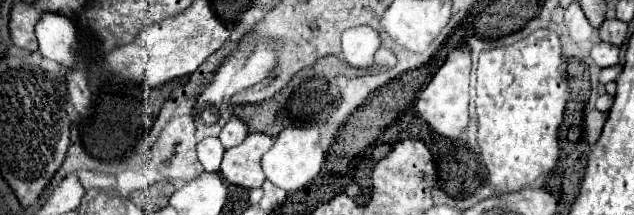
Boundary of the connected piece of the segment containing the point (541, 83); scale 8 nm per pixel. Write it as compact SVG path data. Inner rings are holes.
M536 30L514 46L500 46L480 54L476 82L478 144L484 150L482 158L490 172L490 182L500 192L514 192L558 164L558 126L568 98L556 32Z

